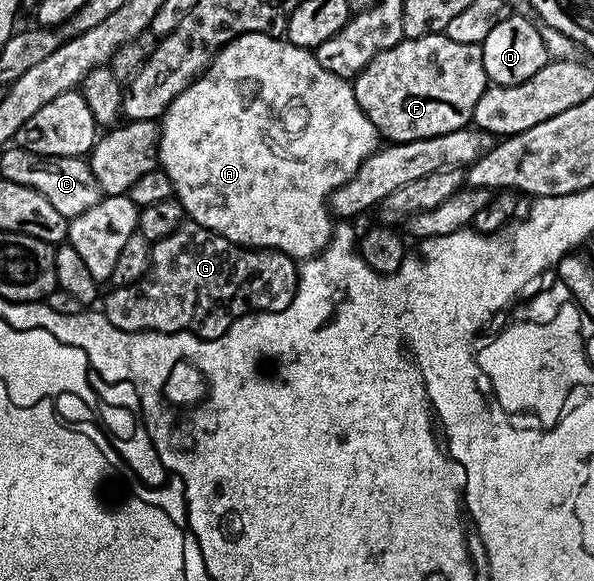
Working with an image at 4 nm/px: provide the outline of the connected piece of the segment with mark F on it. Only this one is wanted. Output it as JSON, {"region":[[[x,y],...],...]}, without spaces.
{"region":[[[446,33],[429,34],[419,38],[403,38],[392,48],[377,54],[352,80],[356,104],[372,120],[379,135],[387,143],[424,140],[444,136],[444,132],[467,129],[473,123],[476,104],[484,96],[488,79],[484,72],[482,47],[476,44],[459,44],[448,40]]]}

